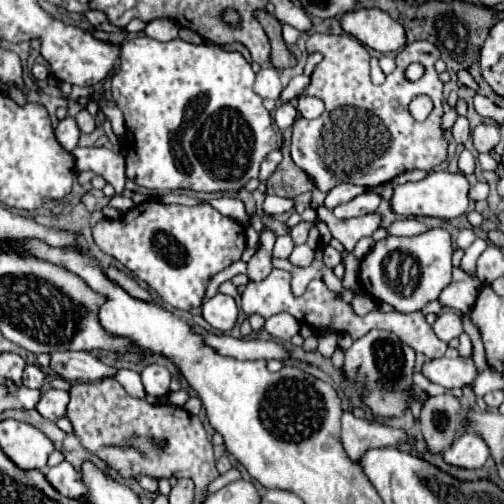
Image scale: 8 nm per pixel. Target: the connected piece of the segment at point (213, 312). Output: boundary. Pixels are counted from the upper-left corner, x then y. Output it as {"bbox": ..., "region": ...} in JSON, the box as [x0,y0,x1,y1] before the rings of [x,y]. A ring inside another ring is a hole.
{"bbox":[203,294,237,332],"region":[[[215,294],[203,302],[203,318],[221,332],[229,332],[237,322],[237,304],[231,296]]]}

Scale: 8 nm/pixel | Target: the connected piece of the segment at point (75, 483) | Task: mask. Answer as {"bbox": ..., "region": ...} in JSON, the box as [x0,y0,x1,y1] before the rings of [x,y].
{"bbox":[45,460,87,498],"region":[[[65,460],[61,464],[49,468],[45,472],[45,476],[47,476],[49,484],[67,498],[83,498],[87,494],[87,488],[85,488],[83,480],[79,478],[79,472]]]}

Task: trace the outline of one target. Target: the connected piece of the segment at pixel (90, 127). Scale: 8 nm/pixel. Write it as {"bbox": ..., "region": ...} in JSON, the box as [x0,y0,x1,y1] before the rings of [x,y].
{"bbox":[75,108,95,134],"region":[[[85,108],[75,116],[75,120],[77,120],[79,130],[81,130],[83,134],[91,134],[91,132],[95,130],[95,118],[93,118]]]}

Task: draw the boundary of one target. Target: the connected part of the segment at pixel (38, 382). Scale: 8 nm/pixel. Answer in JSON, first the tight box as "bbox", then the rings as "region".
{"bbox":[21,364,45,388],"region":[[[27,364],[21,382],[27,388],[41,388],[43,382],[45,382],[45,374],[43,374],[43,370],[37,364]]]}

